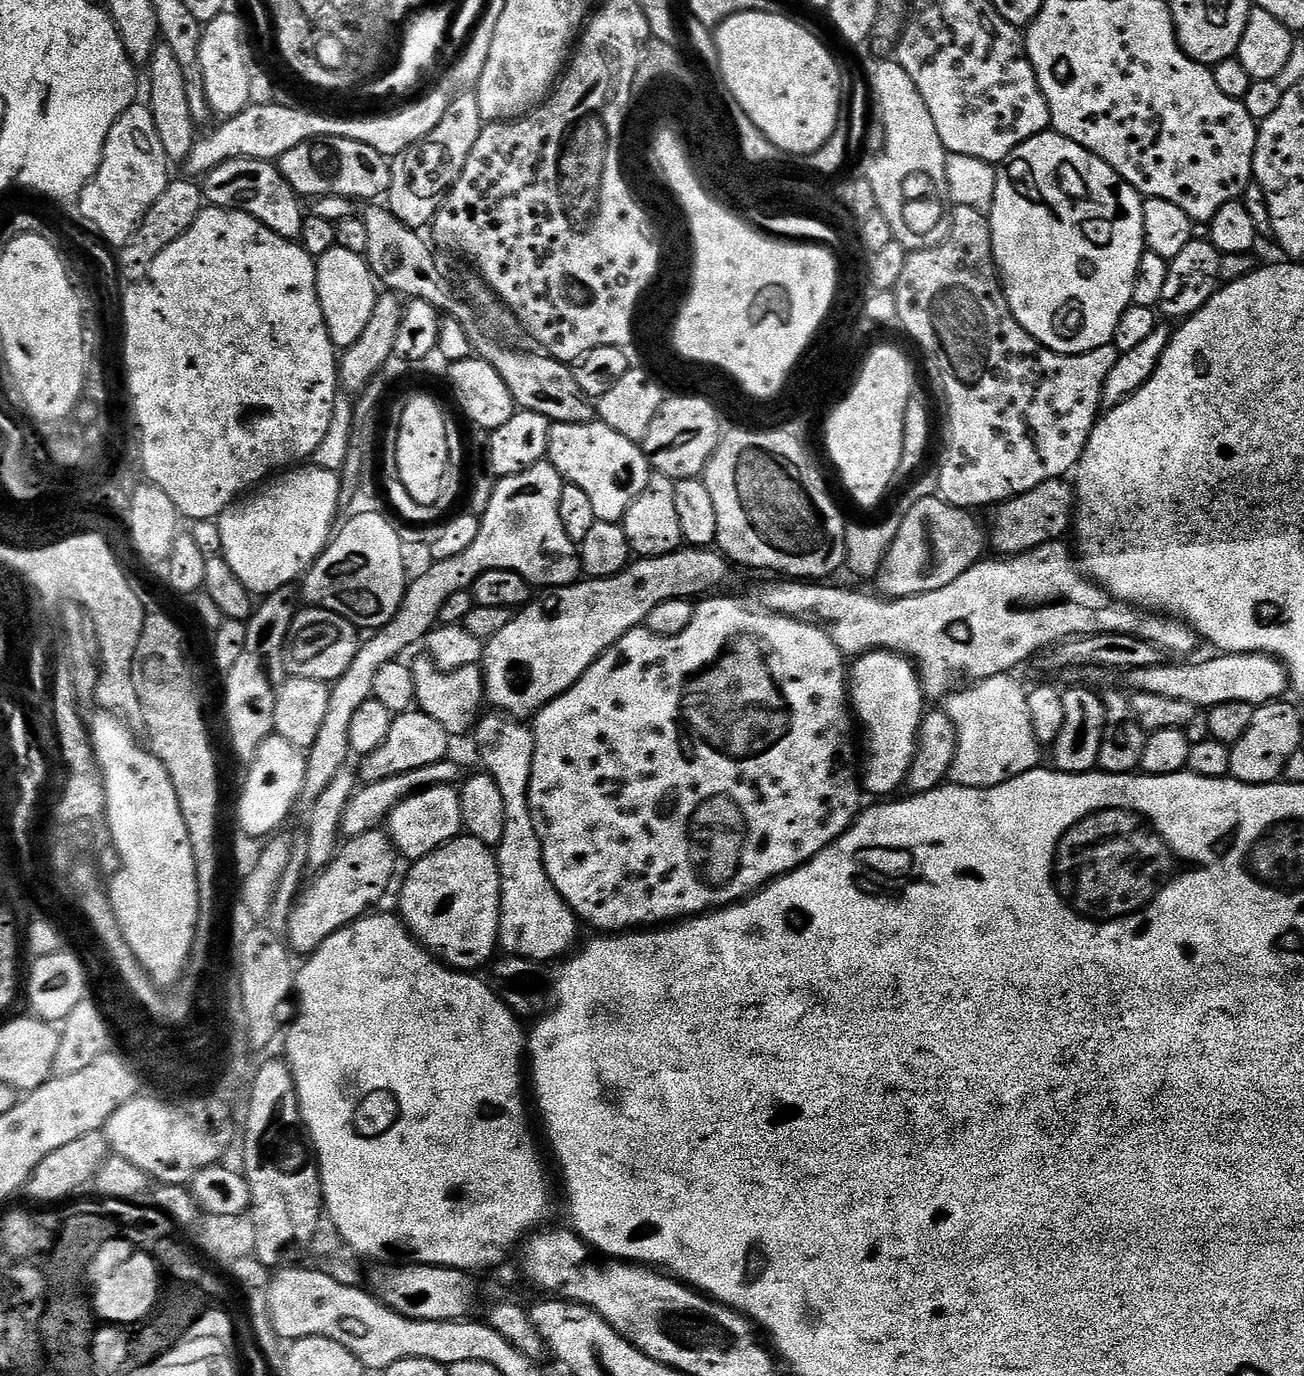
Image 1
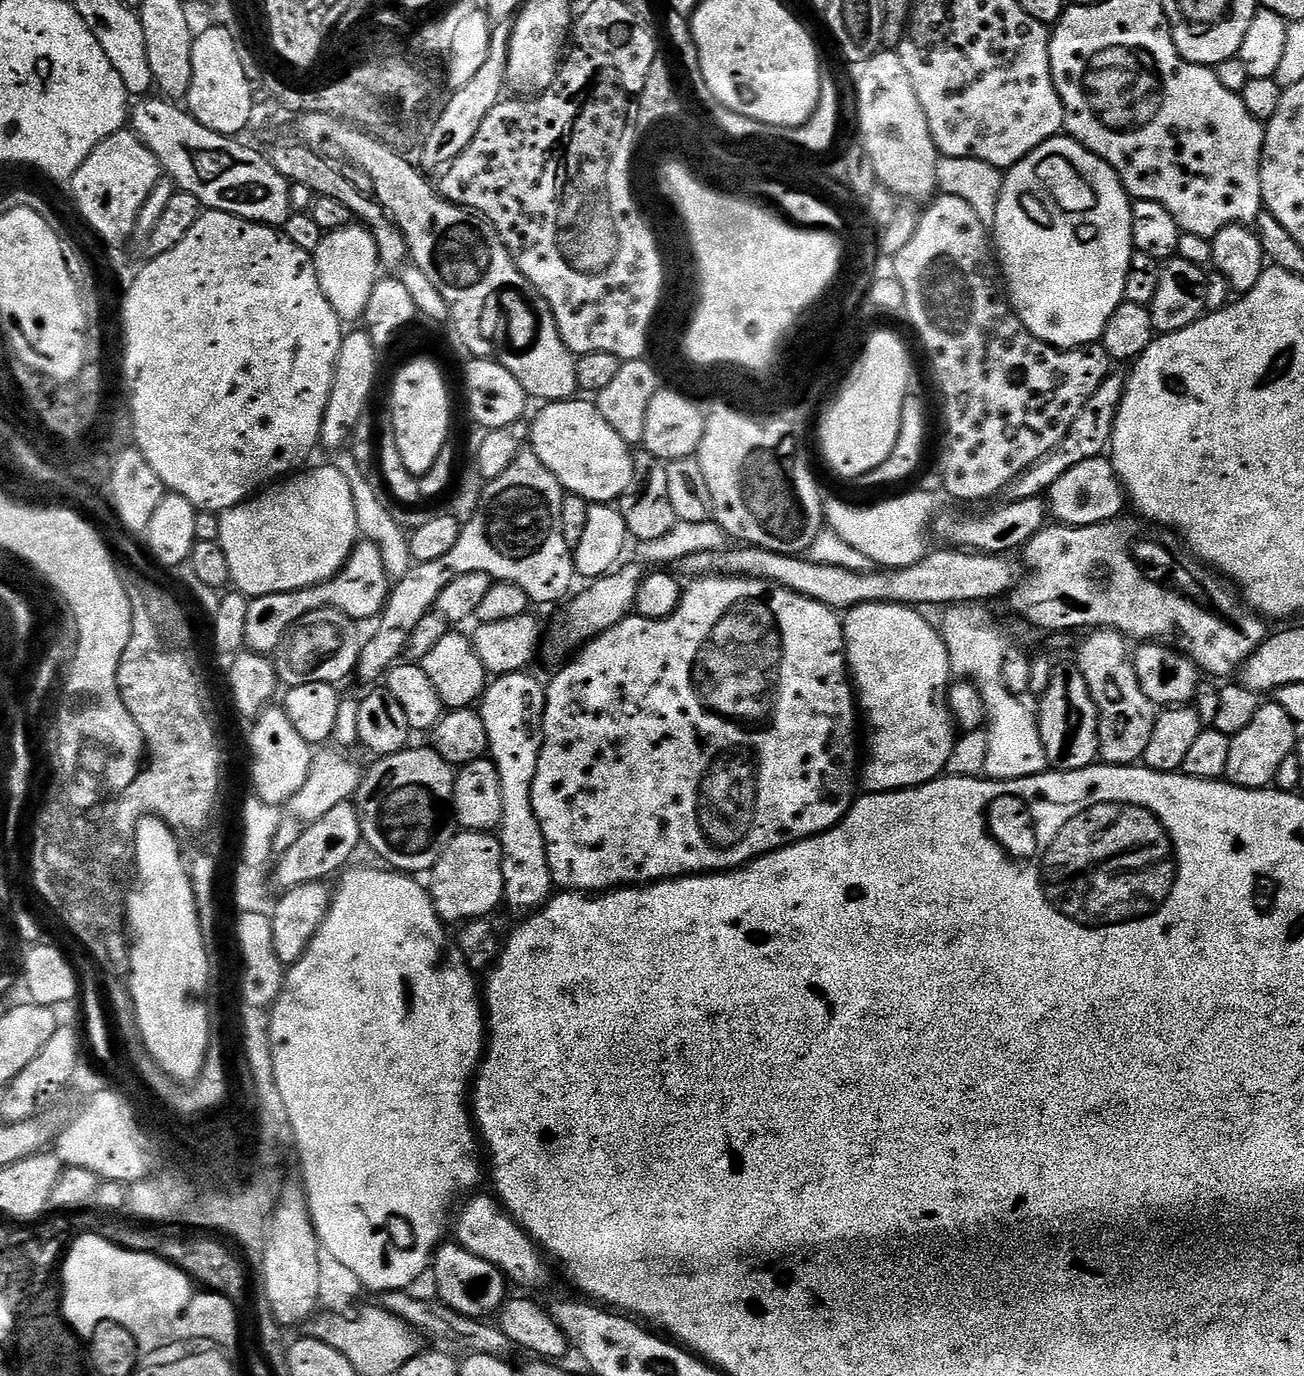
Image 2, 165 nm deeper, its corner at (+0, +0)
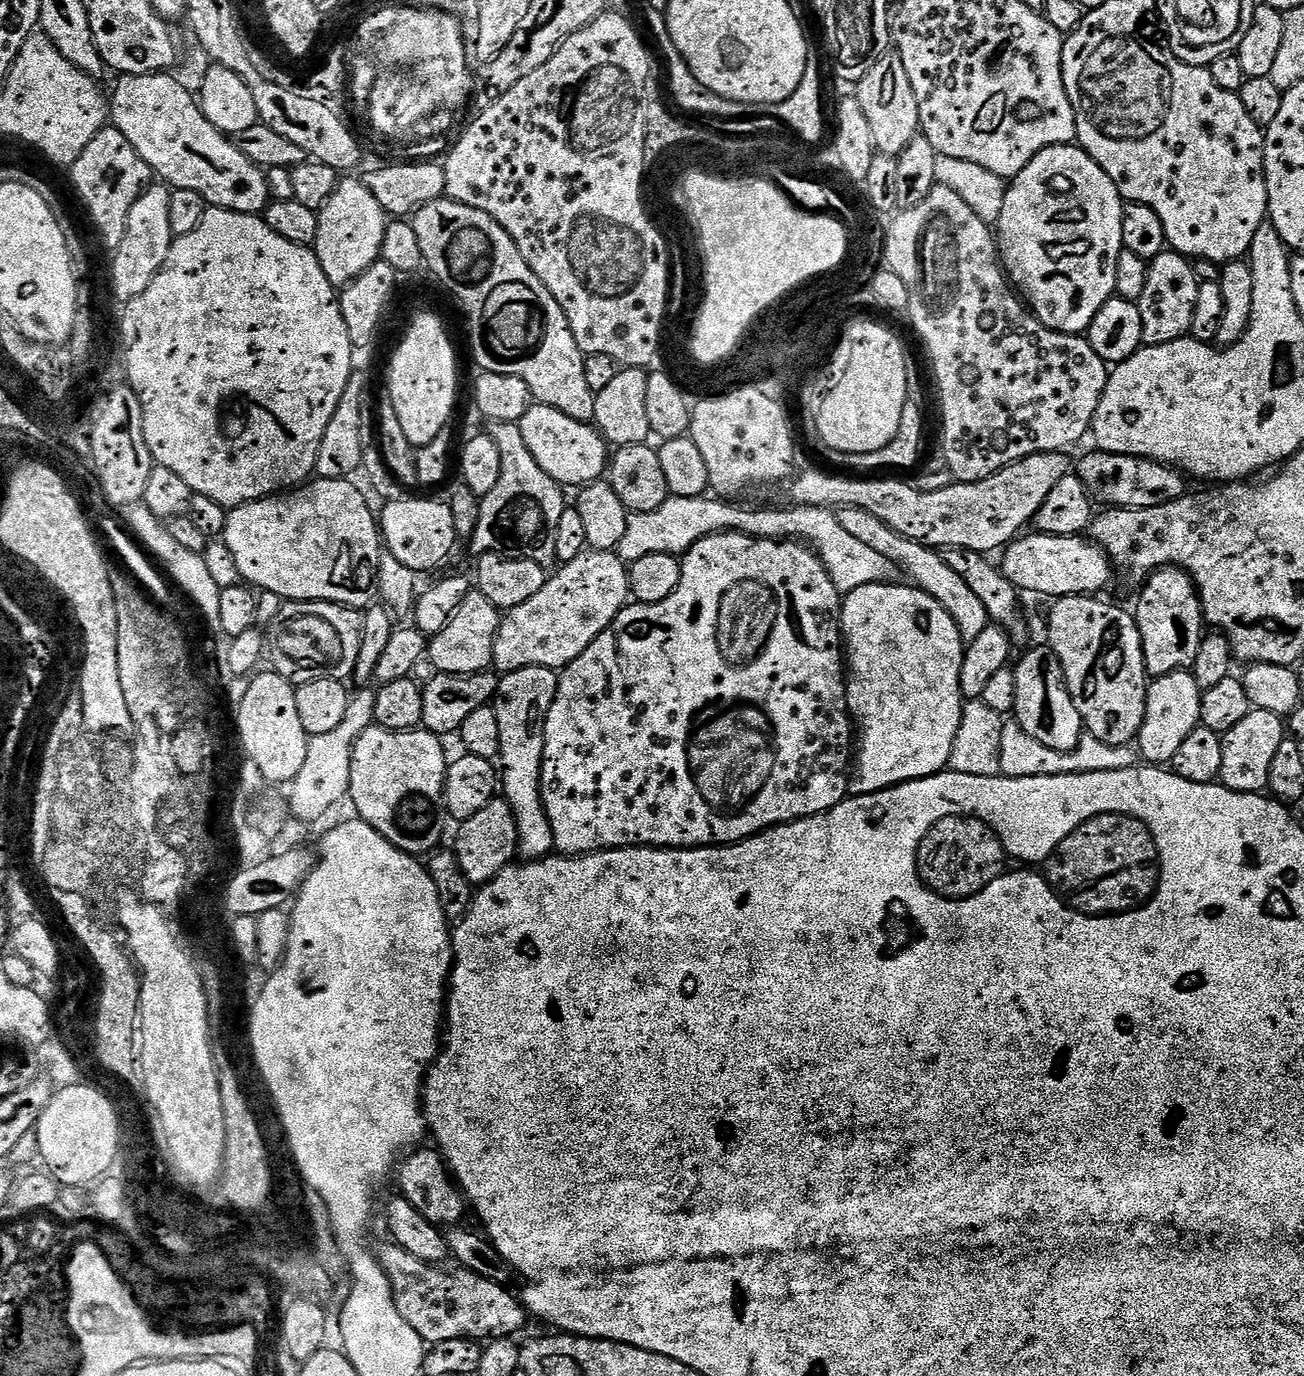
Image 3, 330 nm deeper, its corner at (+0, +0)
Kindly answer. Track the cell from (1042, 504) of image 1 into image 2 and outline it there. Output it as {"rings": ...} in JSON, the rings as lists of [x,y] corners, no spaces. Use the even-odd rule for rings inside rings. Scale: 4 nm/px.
{"rings":[[[1099,456],[1090,458],[1086,462],[1078,462],[1054,486],[1050,486],[1046,493],[1046,503],[1051,519],[1057,525],[1066,528],[1081,528],[1082,526],[1094,526],[1095,524],[1106,524],[1109,520],[1117,519],[1120,512],[1126,508],[1126,493],[1124,485],[1116,476],[1112,468],[1111,459]]]}

